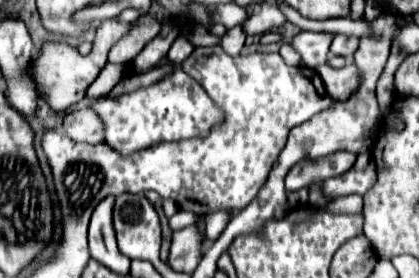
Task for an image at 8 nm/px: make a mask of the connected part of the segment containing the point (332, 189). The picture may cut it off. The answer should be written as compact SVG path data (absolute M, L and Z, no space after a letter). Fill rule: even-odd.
M365 153L357 156L354 166L346 174L324 180L320 190L326 198L332 200L348 194L364 196L374 182L376 182L376 164L370 155Z

